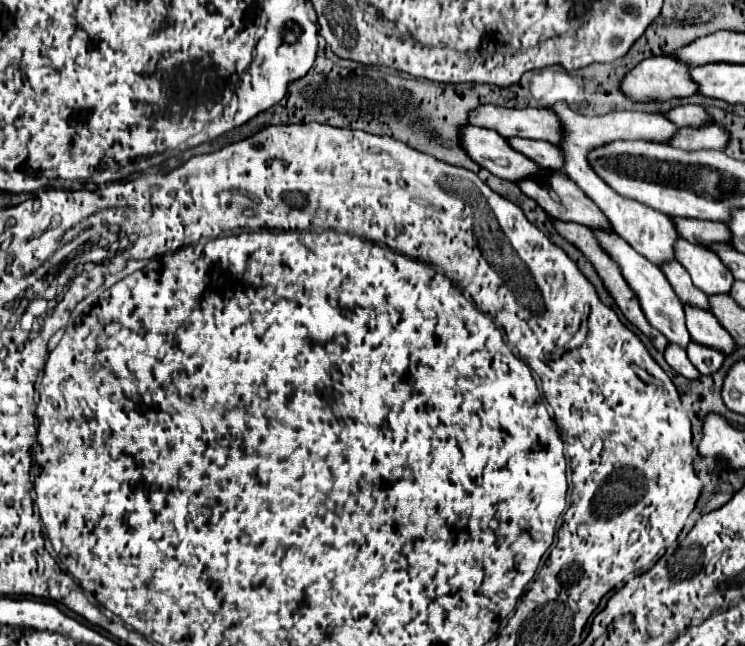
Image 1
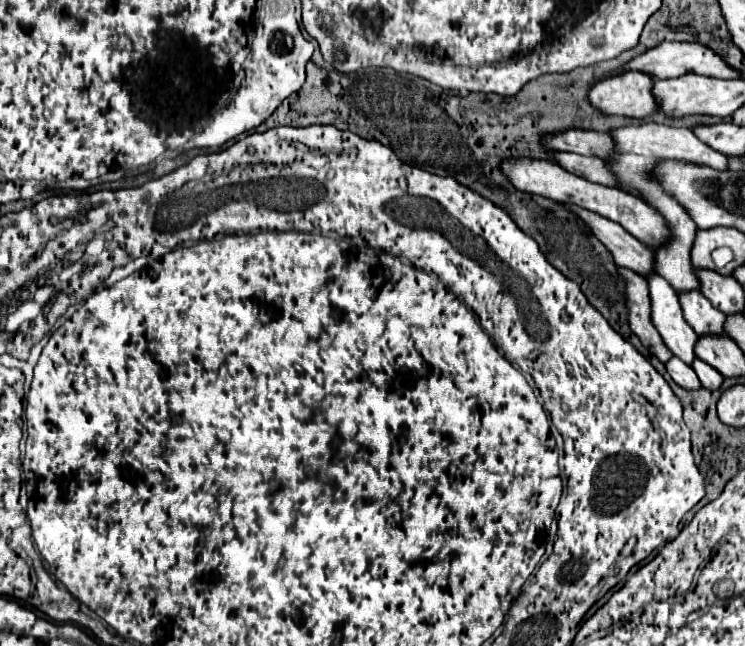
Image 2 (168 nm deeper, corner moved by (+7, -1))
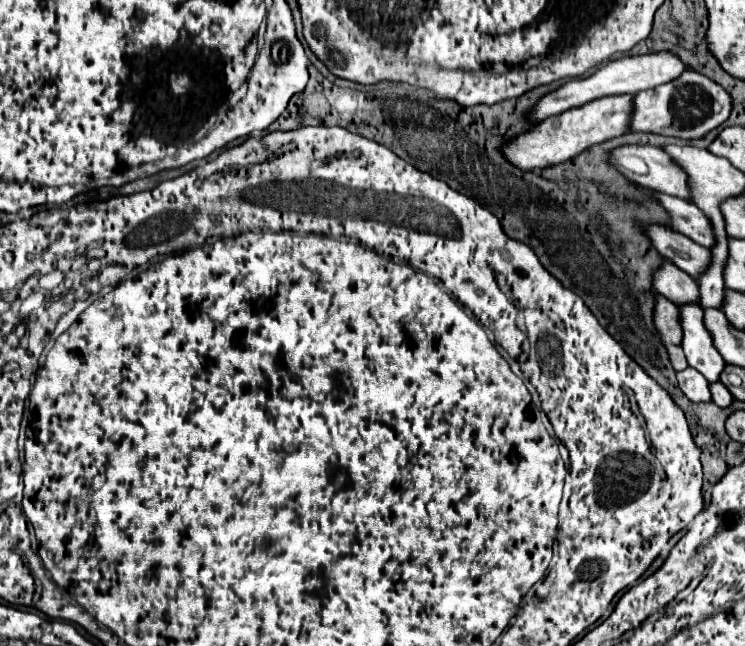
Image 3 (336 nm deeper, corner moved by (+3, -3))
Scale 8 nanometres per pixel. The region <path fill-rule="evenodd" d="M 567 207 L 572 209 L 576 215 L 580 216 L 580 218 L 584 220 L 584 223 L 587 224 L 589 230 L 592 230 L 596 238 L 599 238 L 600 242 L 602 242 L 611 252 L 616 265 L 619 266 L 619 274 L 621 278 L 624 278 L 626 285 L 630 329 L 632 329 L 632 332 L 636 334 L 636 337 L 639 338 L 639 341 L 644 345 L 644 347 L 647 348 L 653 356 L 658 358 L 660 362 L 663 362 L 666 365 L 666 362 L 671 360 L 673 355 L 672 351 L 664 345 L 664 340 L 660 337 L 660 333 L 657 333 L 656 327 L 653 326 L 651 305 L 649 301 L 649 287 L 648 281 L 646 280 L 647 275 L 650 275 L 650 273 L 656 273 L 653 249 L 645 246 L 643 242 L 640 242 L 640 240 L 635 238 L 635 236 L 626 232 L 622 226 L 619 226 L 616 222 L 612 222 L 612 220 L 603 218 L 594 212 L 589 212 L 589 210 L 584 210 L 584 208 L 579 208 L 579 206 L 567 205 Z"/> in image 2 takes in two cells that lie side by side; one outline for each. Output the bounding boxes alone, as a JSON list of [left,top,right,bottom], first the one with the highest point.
[[567,205,656,279],[619,267,673,365]]

